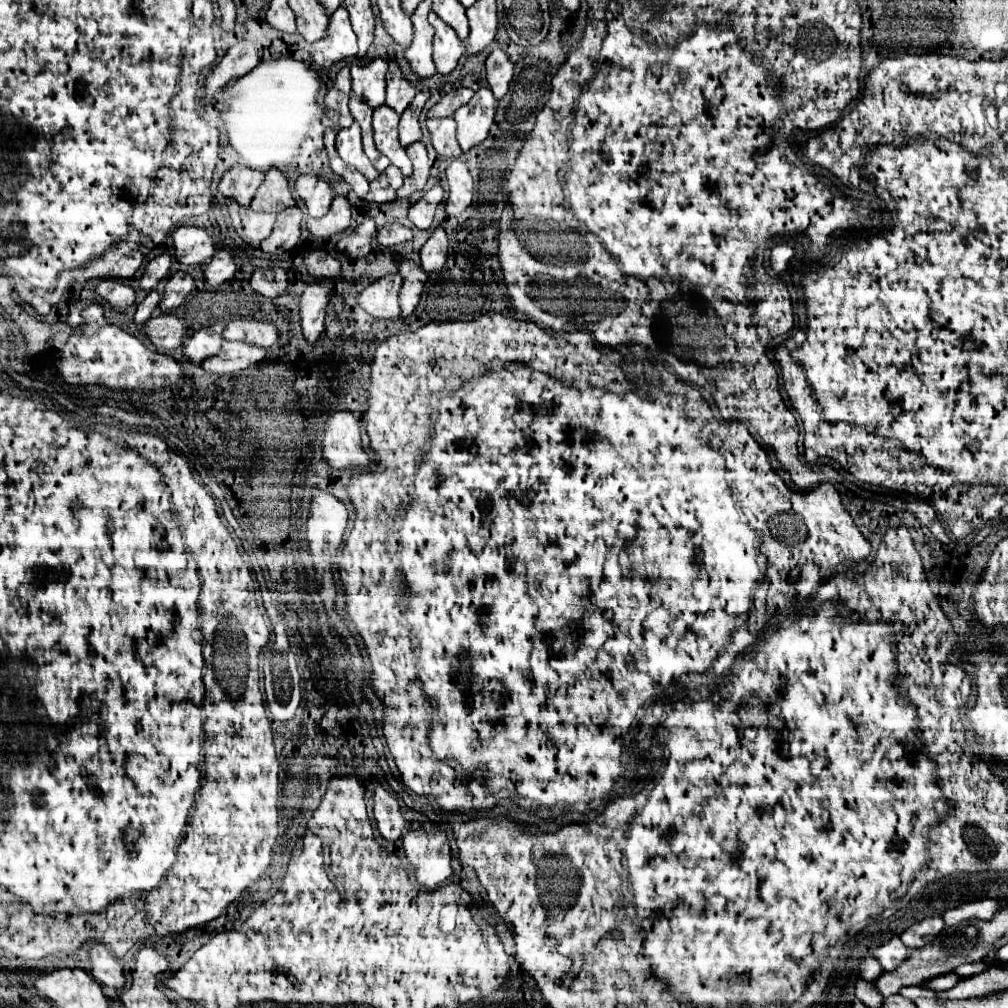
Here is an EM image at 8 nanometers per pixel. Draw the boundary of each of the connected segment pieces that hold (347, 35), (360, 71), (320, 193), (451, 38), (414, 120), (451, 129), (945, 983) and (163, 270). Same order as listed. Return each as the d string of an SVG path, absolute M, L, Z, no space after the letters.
M339 8L327 26L327 38L311 44L311 56L319 68L331 68L333 64L357 56L357 38L349 22L345 8Z
M377 58L367 66L359 64L351 66L353 92L373 110L383 106L385 102L385 72L387 72L387 62L383 58Z
M299 176L295 182L295 190L299 198L305 202L309 216L321 218L327 214L333 200L333 192L331 192L331 186L323 178Z
M429 14L429 22L435 28L435 42L433 42L433 60L439 74L451 74L465 52L463 42L457 38L455 30L447 26L437 14Z
M419 92L411 102L411 106L401 114L399 122L399 142L403 146L409 146L417 140L421 140L421 124L419 124L419 114L427 101L427 94Z
M453 118L427 120L425 126L431 134L431 144L439 156L457 158L461 154L461 148L459 148L457 138L455 138L455 120Z
M951 972L951 974L939 974L939 978L931 978L931 982L925 982L923 986L937 992L937 990L949 990L949 988L953 988L957 982L959 982L959 978Z
M161 254L157 258L153 258L147 268L143 270L141 274L141 280L139 280L139 288L145 290L145 292L151 292L153 288L157 288L157 284L167 276L169 268L171 268L171 254Z

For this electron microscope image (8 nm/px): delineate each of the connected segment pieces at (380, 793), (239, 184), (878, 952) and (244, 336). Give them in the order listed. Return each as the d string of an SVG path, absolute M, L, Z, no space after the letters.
M379 788L375 792L375 806L373 806L373 816L375 816L375 824L379 834L389 840L389 842L397 842L403 836L405 830L405 818L401 814L401 808L397 804L397 800L387 794L383 788Z
M235 166L227 174L223 174L219 182L219 192L225 198L235 200L239 206L249 206L257 188L263 184L265 174L259 170L251 170L245 166Z
M895 936L889 942L885 942L883 946L875 948L873 956L879 960L883 970L893 970L895 966L899 966L909 956L909 948L905 948L903 942L899 940L899 936Z
M231 320L223 330L223 338L231 342L247 342L261 348L271 348L277 342L277 328L269 322L257 320Z

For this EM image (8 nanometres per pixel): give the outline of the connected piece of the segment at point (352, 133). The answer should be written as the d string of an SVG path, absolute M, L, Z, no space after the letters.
M355 122L351 128L347 128L347 130L339 130L335 144L337 144L339 156L341 156L349 166L353 166L357 172L361 172L369 182L379 178L377 170L371 168L371 162L369 162L369 160L365 158L365 154L363 154L361 130L359 130L359 124L357 124L357 122Z

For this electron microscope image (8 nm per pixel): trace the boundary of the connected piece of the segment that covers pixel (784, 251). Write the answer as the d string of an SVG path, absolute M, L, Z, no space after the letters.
M779 244L771 250L771 268L777 274L777 268L787 268L789 270L791 262L791 246L789 244Z

